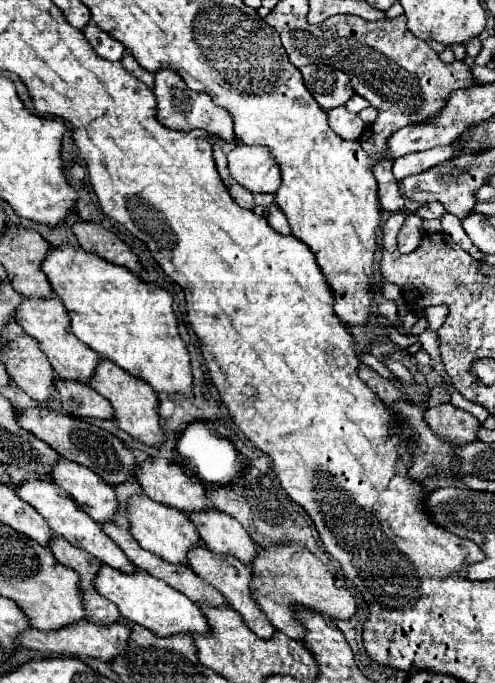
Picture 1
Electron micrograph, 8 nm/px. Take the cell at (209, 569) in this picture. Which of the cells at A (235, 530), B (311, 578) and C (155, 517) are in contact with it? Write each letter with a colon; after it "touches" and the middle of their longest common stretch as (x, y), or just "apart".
A: touches (226, 554)
B: touches (258, 603)
C: touches (190, 551)

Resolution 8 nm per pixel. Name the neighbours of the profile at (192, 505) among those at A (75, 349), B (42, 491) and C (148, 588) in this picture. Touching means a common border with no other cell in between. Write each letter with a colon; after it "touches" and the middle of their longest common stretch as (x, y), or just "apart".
A: apart
B: apart
C: apart

